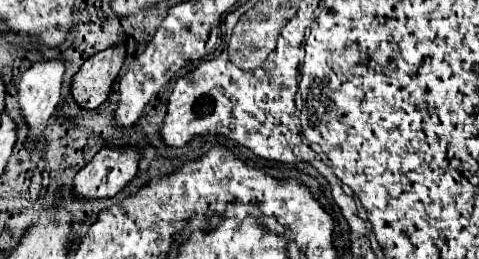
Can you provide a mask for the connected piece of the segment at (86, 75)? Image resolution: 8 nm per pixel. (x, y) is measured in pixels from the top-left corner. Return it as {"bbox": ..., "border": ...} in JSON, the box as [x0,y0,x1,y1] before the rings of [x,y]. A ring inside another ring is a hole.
{"bbox":[72,45,126,109],"border":[[[126,45],[108,47],[92,55],[72,79],[72,95],[84,109],[96,109],[112,91],[112,83],[126,59]]]}

